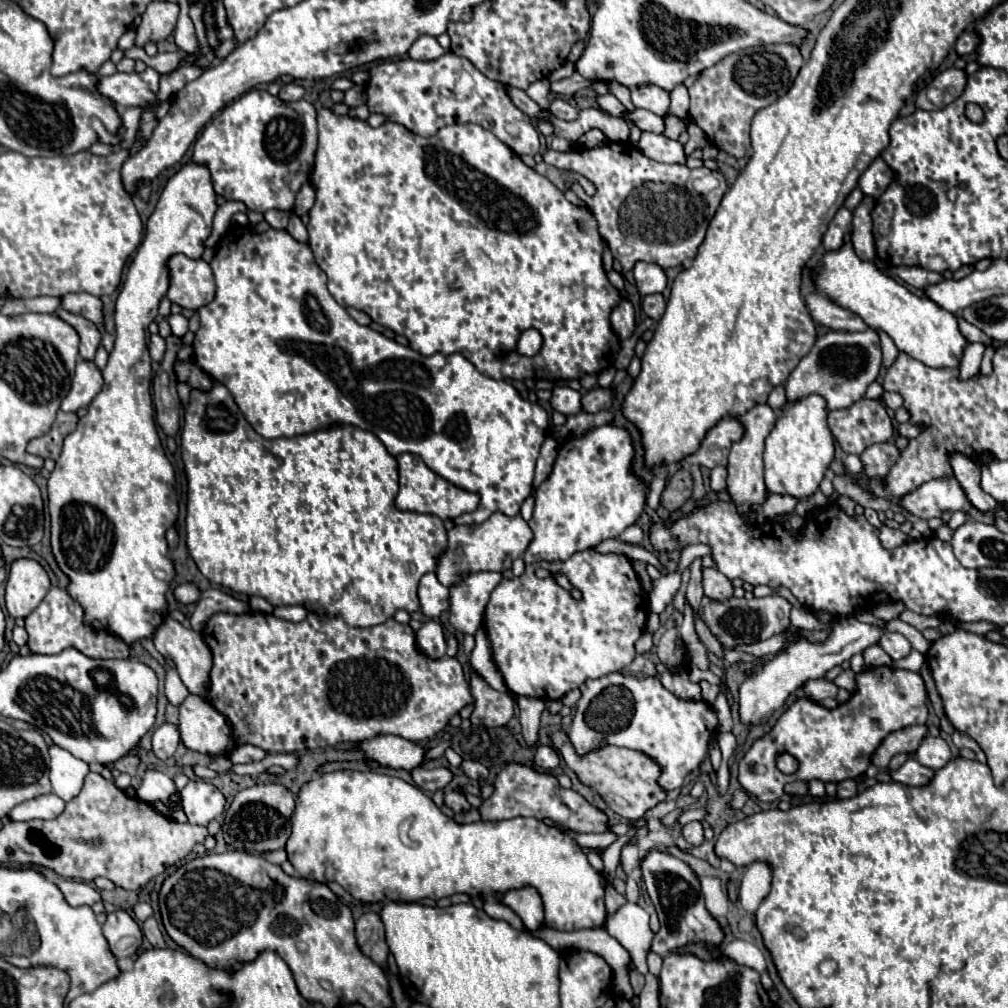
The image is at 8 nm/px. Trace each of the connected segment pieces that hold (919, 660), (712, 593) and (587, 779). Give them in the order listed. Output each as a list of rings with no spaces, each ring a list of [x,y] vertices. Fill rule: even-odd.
[[[911,650],[911,654],[905,658],[905,660],[899,660],[897,664],[893,664],[893,666],[897,666],[897,668],[901,668],[901,670],[911,670],[911,672],[919,672],[919,668],[921,668],[921,664],[925,662],[925,658],[923,658],[923,654],[919,654],[917,650]]]
[[[705,568],[703,570],[703,592],[707,598],[727,600],[733,594],[733,586],[721,572],[717,572],[717,568]]]
[[[559,730],[559,732],[551,734],[549,738],[551,738],[553,748],[563,756],[563,760],[579,776],[579,780],[585,786],[595,788],[599,792],[599,796],[609,804],[609,808],[613,812],[617,812],[619,816],[635,822],[635,820],[643,818],[643,814],[647,810],[651,810],[653,806],[657,806],[659,802],[665,800],[665,790],[657,784],[657,776],[661,770],[657,764],[653,764],[653,760],[649,760],[649,756],[645,756],[641,752],[633,752],[629,748],[605,746],[605,748],[593,750],[581,758],[573,752],[573,746],[569,744],[569,738],[565,732]]]

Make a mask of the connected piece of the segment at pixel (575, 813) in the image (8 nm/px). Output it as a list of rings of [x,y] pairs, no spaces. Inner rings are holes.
[[[509,764],[495,780],[491,798],[483,800],[483,806],[479,808],[481,820],[509,820],[517,816],[533,816],[533,818],[551,818],[563,828],[571,828],[575,832],[605,832],[607,828],[607,816],[591,806],[583,796],[579,796],[573,790],[565,790],[559,786],[557,778],[553,778],[547,772],[537,772],[529,766]],[[507,778],[507,784],[505,780]],[[509,792],[509,794],[503,794]]]

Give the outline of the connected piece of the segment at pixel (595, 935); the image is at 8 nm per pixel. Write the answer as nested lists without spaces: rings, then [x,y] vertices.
[[[541,926],[537,930],[537,936],[545,936],[545,942],[549,942],[557,952],[563,952],[565,948],[581,948],[581,950],[591,950],[597,952],[599,956],[605,958],[605,962],[613,968],[615,978],[613,978],[613,990],[625,998],[633,998],[633,990],[629,986],[627,978],[627,964],[629,964],[629,954],[627,950],[611,938],[605,928],[593,928],[593,930],[575,930],[575,932],[559,932],[547,926]]]

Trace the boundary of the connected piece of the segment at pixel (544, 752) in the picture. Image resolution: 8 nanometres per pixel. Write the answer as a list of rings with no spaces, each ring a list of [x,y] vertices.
[[[539,746],[539,748],[535,750],[533,762],[535,762],[537,768],[553,770],[553,768],[559,766],[559,756],[557,756],[557,752],[555,752],[551,746]]]

